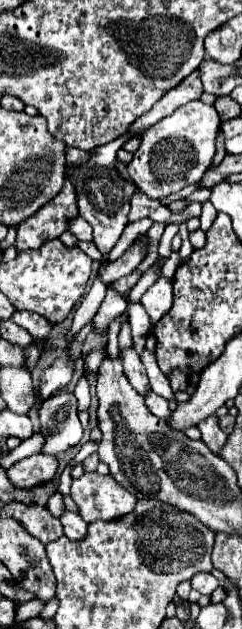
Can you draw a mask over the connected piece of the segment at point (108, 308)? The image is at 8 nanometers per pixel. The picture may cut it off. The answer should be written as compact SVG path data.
M109 283L107 285L107 295L105 295L105 299L101 303L101 309L97 311L97 315L93 319L95 329L99 333L105 333L107 327L109 327L109 323L111 323L111 319L115 319L125 309L127 309L127 301L115 289L111 289L111 283Z

